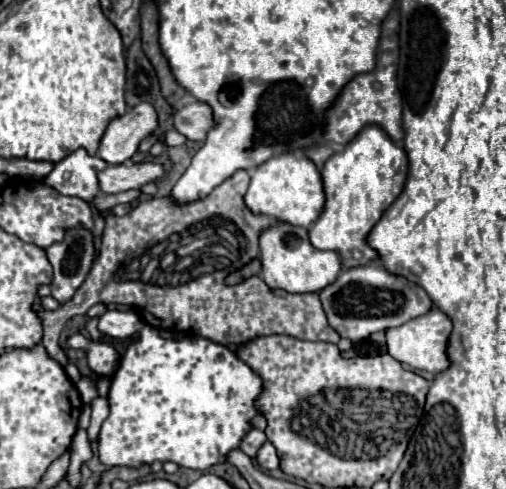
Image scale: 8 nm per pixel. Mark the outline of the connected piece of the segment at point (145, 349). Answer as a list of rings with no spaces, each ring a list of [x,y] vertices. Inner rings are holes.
[[[144,326],[140,338],[128,346],[116,372],[110,376],[110,416],[98,434],[98,458],[108,468],[140,468],[154,462],[176,462],[178,466],[204,472],[214,464],[226,462],[228,454],[240,448],[242,438],[252,428],[252,418],[258,414],[256,400],[262,390],[264,384],[260,376],[228,346],[202,336],[166,340],[156,328]]]

